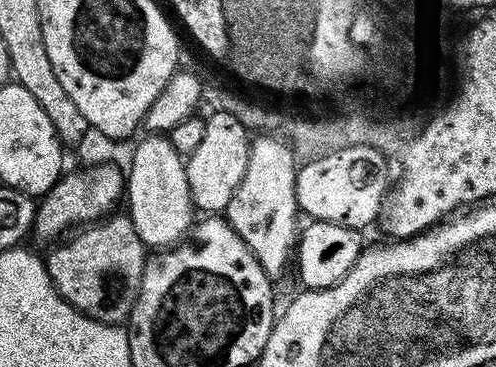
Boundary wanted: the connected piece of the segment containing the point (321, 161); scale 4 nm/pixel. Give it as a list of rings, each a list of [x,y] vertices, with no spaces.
[[[355,145],[343,152],[332,153],[331,156],[319,157],[309,163],[302,163],[297,169],[297,206],[302,212],[309,214],[310,220],[322,219],[335,225],[366,229],[378,222],[381,217],[381,206],[391,186],[391,167],[386,156],[367,145]]]

